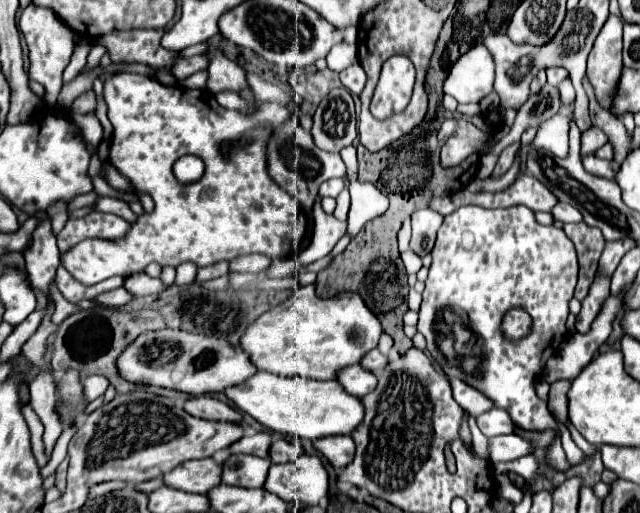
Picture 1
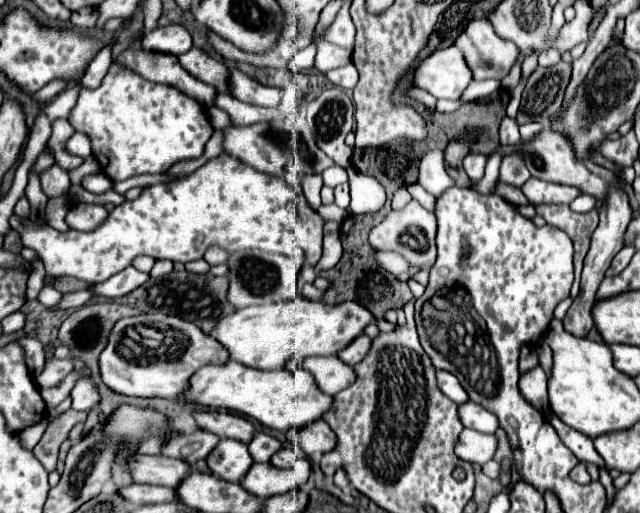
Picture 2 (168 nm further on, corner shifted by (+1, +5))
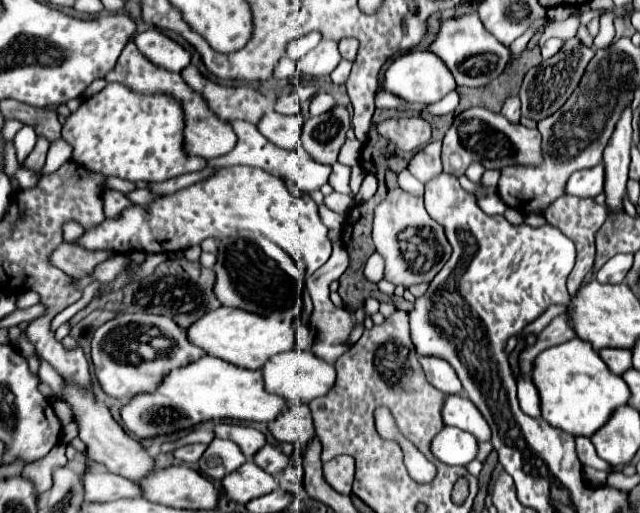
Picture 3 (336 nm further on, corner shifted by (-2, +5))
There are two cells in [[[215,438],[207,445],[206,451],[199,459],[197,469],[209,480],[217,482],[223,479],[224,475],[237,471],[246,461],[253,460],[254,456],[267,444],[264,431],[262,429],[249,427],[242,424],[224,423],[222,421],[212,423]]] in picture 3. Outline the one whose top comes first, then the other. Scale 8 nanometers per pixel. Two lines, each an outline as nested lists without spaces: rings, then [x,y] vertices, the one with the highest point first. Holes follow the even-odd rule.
[[[219,421],[212,423],[212,428],[215,437],[228,439],[236,443],[248,461],[253,460],[258,451],[264,447],[264,444],[267,444],[264,431],[260,427],[255,429],[247,425]]]
[[[215,437],[199,459],[197,469],[209,480],[217,482],[223,479],[224,475],[237,471],[238,467],[241,467],[246,461],[246,456],[243,456],[236,443]]]

